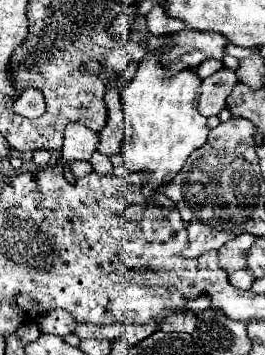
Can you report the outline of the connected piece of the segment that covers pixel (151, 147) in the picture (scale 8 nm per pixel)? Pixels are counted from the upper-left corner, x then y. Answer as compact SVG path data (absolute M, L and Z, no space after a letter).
M167 48L149 52L147 58L141 60L135 78L121 92L123 108L131 124L121 152L125 154L127 170L145 170L151 174L149 182L143 186L143 194L147 198L163 182L169 182L183 168L189 154L201 148L209 136L207 118L197 110L201 78L197 76L195 68L185 68L171 74L171 70L161 62L165 52Z

